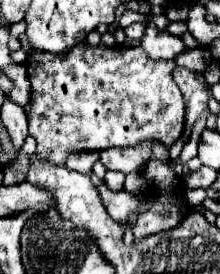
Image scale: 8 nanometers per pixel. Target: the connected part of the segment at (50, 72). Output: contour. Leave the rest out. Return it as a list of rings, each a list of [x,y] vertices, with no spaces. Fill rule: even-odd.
[[[77,44],[65,54],[51,52],[29,52],[27,72],[31,82],[31,102],[25,106],[29,116],[29,134],[37,140],[37,156],[53,160],[53,164],[65,164],[69,154],[79,154],[81,150],[105,150],[105,148],[125,148],[137,146],[145,140],[153,140],[171,148],[183,134],[185,128],[185,100],[179,86],[173,82],[171,72],[175,68],[173,60],[149,60],[141,48],[97,48]]]

